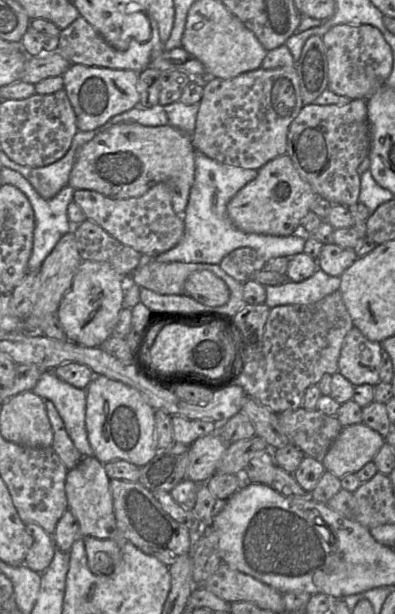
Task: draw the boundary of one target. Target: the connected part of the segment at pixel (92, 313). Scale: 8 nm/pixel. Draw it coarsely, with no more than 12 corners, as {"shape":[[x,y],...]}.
{"shape":[[81,262],[56,312],[67,340],[99,347],[124,307],[126,280]]}

